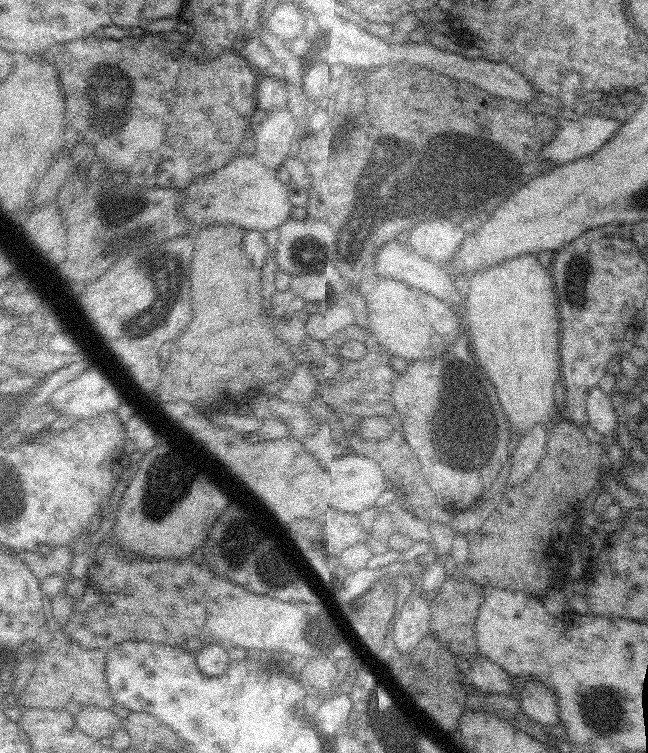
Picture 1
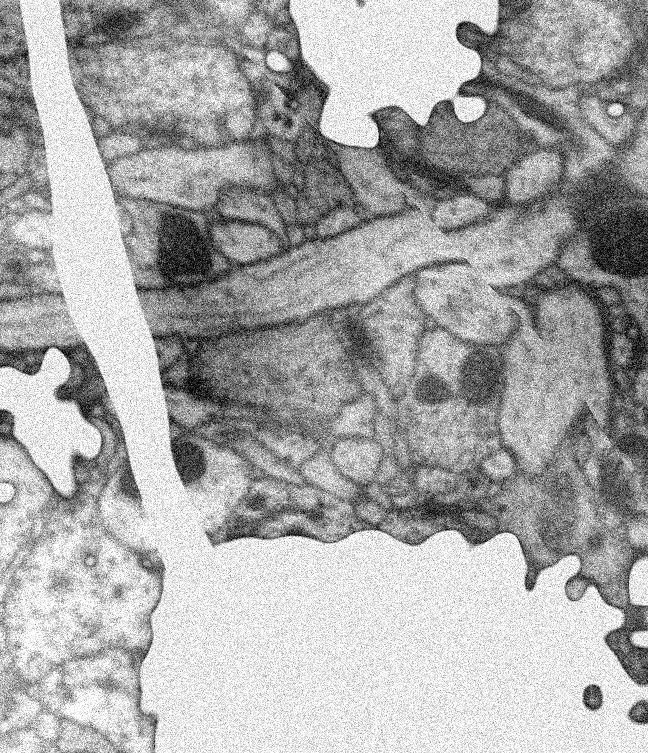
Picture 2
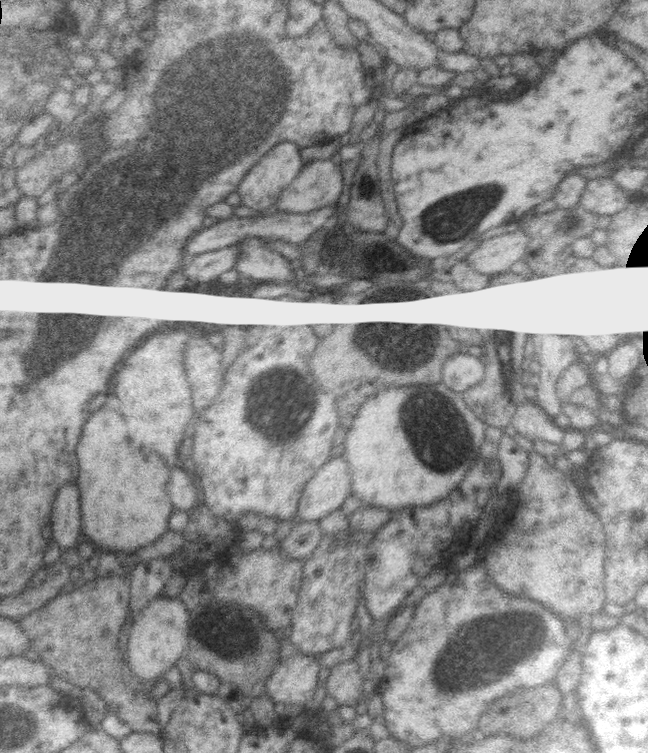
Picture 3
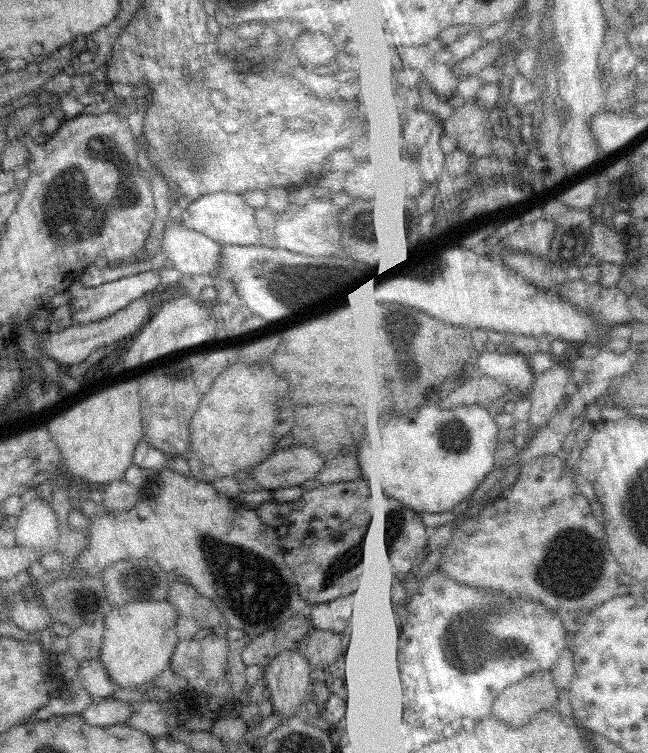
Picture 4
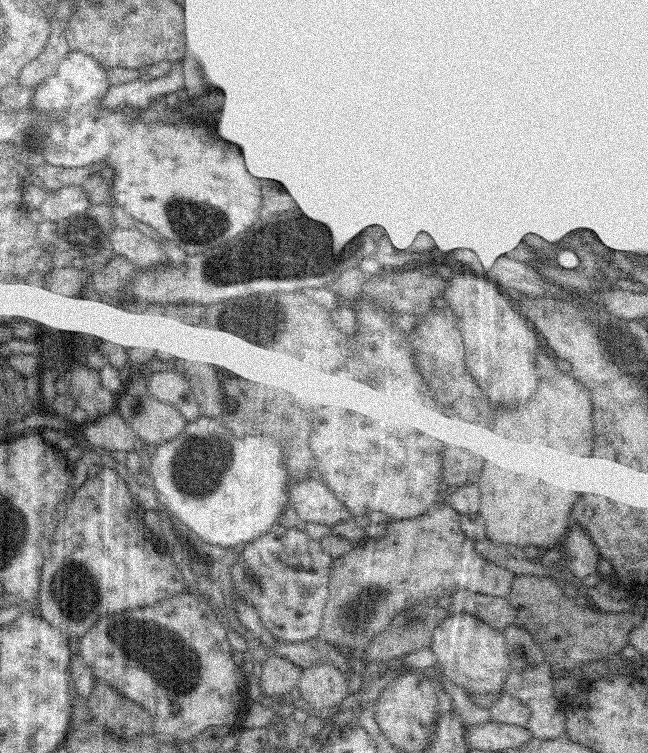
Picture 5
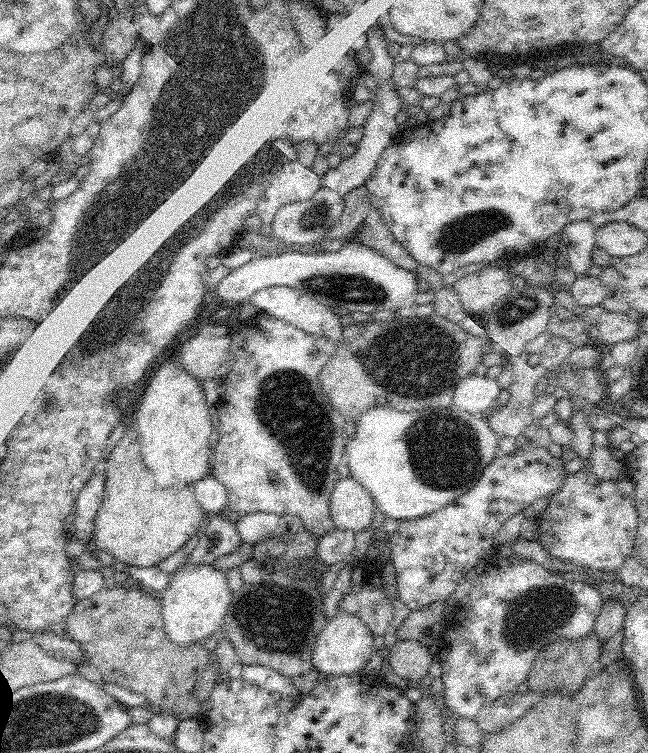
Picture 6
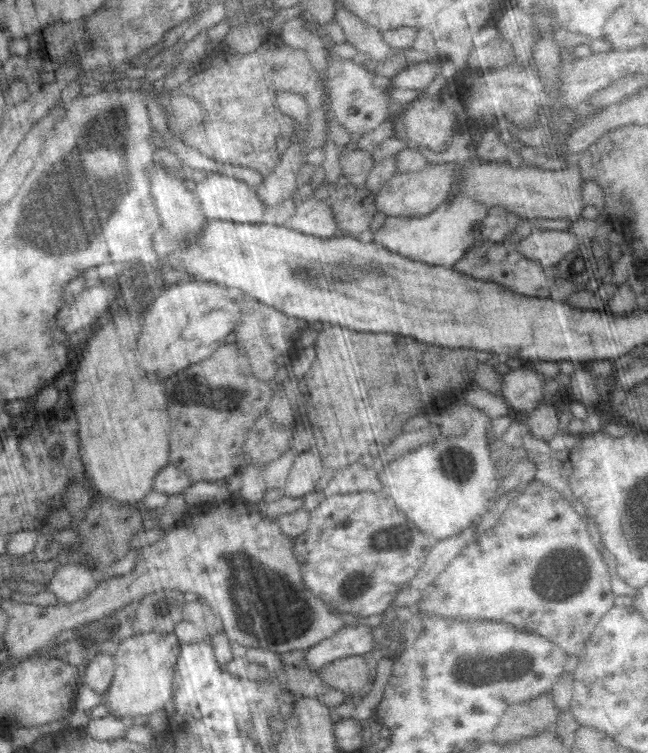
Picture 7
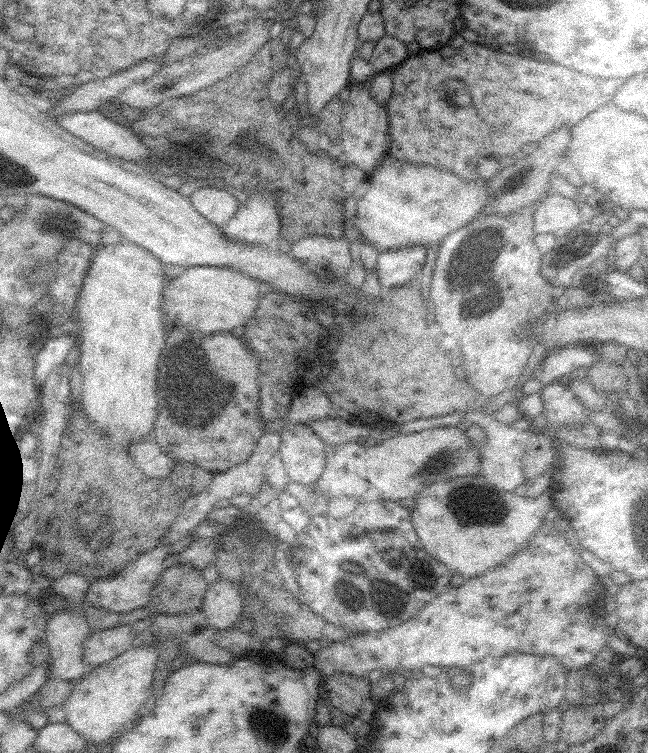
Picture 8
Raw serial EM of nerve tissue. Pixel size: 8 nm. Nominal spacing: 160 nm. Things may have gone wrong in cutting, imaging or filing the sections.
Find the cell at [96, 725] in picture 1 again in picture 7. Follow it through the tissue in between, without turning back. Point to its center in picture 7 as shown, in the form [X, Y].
[590, 742]

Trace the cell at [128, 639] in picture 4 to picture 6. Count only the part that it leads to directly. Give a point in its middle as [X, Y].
[194, 606]

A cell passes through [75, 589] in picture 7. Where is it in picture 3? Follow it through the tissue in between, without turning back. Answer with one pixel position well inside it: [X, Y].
[66, 520]

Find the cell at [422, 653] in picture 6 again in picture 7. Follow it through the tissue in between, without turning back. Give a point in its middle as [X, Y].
[349, 675]

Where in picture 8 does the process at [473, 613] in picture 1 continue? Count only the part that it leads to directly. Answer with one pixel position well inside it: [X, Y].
[180, 590]

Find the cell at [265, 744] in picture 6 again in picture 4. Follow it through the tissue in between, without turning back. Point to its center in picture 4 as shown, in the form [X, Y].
[215, 649]

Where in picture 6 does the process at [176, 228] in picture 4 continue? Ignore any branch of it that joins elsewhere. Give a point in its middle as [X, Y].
[284, 303]

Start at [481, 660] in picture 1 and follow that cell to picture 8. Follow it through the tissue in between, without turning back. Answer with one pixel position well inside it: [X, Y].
[106, 645]

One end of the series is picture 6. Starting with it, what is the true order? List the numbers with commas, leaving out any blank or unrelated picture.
6, 3, 5, 4, 7, 2, 8, 1

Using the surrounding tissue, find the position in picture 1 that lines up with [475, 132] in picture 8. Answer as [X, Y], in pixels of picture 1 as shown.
[157, 120]

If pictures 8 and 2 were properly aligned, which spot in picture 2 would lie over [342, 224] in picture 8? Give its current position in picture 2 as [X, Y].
[312, 211]

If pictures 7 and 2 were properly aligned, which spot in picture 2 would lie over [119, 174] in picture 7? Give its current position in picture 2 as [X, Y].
[563, 184]

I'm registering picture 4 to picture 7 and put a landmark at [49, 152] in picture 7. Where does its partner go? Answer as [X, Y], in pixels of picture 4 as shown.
[58, 163]

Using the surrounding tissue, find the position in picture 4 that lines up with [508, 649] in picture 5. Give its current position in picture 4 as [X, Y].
[111, 614]

